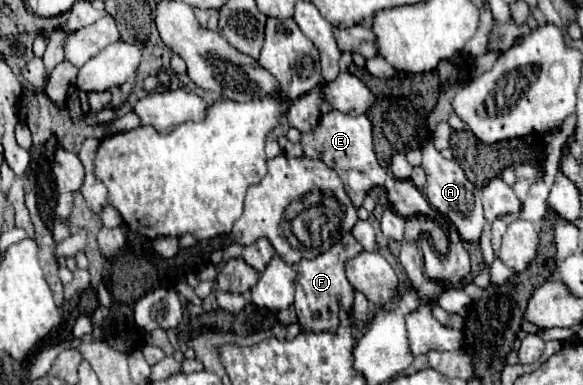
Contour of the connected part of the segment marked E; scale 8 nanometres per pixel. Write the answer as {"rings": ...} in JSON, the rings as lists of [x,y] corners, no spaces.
{"rings":[[[332,110],[322,115],[322,122],[320,124],[316,124],[308,132],[302,132],[300,150],[302,150],[304,156],[320,156],[320,160],[324,160],[330,168],[336,168],[338,176],[346,184],[346,192],[352,198],[354,206],[362,204],[362,194],[356,194],[350,188],[348,178],[350,178],[350,172],[354,168],[374,168],[374,166],[378,166],[378,162],[374,160],[376,154],[374,154],[374,146],[372,146],[372,124],[370,124],[366,114],[350,116],[338,112],[338,110]]]}

